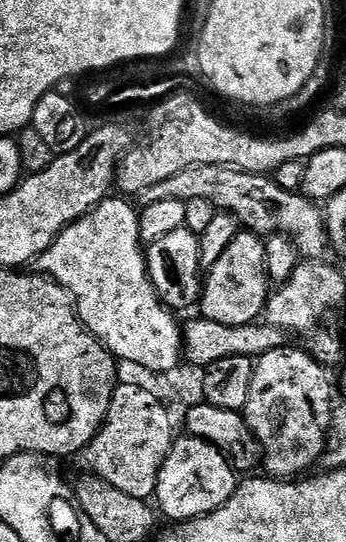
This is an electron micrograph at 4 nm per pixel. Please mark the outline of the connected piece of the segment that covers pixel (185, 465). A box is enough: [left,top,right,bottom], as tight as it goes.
[154,437,238,524]

